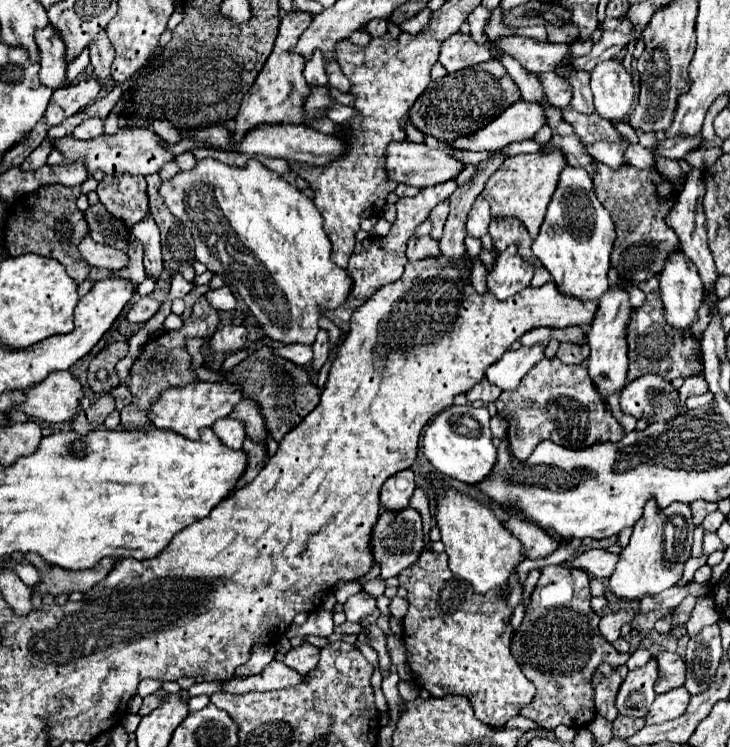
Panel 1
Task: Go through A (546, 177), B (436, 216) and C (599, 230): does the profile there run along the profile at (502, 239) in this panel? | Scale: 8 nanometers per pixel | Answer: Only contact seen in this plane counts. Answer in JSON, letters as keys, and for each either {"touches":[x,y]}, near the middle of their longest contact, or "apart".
{"A":{"touches":[518,220]},"B":"apart","C":{"touches":[534,255]}}

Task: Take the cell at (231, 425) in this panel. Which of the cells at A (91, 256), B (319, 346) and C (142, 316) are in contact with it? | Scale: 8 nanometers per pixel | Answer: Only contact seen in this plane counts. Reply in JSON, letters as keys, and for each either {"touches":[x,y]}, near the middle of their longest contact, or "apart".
{"A":"apart","B":"apart","C":"apart"}

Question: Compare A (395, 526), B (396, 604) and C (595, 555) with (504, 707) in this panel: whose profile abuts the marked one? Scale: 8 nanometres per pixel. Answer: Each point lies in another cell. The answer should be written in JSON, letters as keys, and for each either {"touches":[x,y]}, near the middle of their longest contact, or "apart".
{"A":{"touches":[411,566]},"B":{"touches":[407,608]},"C":"apart"}

